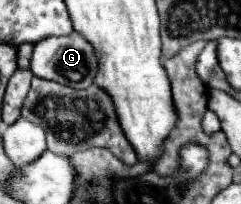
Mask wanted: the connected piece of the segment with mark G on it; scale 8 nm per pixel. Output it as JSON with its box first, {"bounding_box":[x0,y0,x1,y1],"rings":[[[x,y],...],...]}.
{"bounding_box":[30,34,96,90],"rings":[[[70,34],[70,36],[60,36],[60,38],[46,38],[34,46],[32,60],[30,60],[30,70],[34,76],[52,80],[64,86],[70,86],[74,90],[84,90],[92,84],[94,74],[96,74],[96,58],[92,52],[92,46],[80,36],[80,34]]]}

